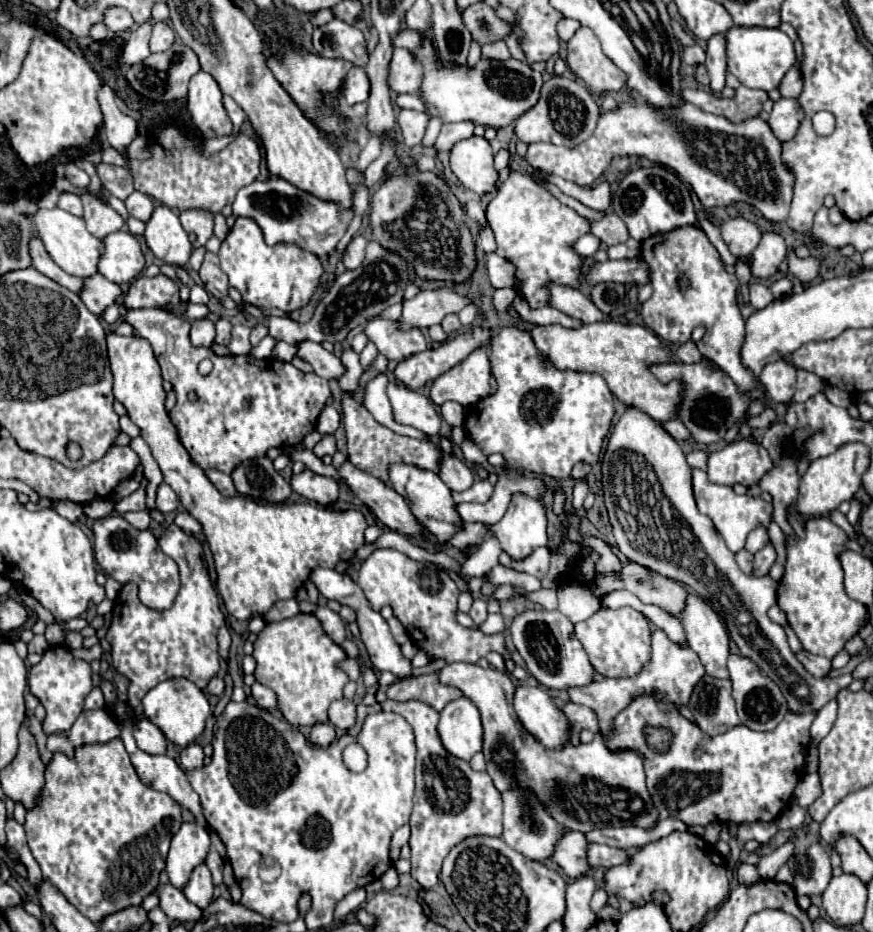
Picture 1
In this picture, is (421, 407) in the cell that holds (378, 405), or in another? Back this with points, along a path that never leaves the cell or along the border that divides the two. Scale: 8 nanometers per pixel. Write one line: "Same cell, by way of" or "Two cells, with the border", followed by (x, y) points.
Two cells, with the border (391, 382), (387, 386), (387, 396), (389, 402), (391, 402), (391, 408), (393, 408), (395, 422), (412, 426), (426, 435)

